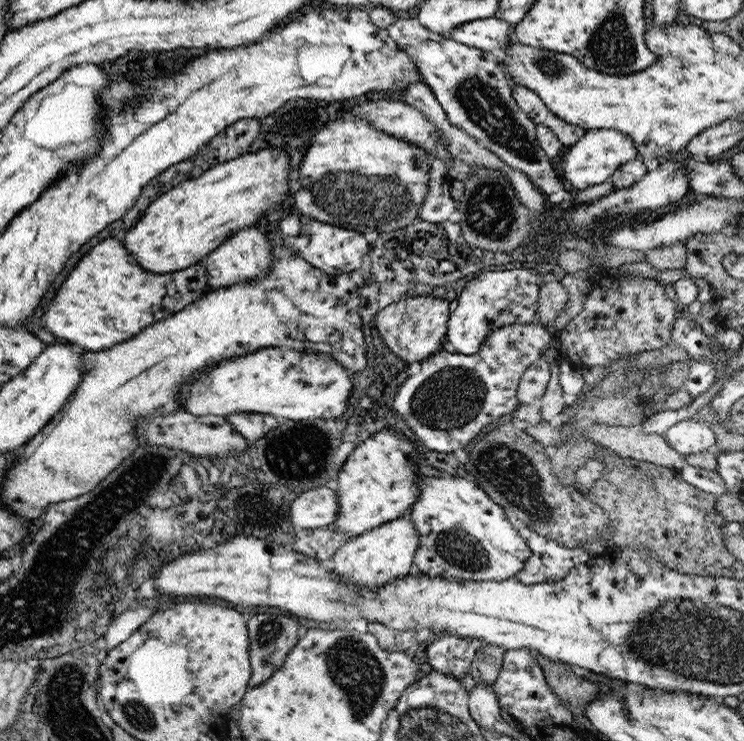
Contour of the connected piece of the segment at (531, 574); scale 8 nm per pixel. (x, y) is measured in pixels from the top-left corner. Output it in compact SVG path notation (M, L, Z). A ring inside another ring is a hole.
M503 508L510 522L520 530L520 533L526 539L526 542L532 550L532 557L528 559L525 567L515 576L522 584L531 585L538 583L551 583L562 580L571 570L578 564L587 563L590 559L589 555L581 548L568 549L560 545L560 542L548 540L545 536L540 536L531 528L528 528L520 522L509 510Z

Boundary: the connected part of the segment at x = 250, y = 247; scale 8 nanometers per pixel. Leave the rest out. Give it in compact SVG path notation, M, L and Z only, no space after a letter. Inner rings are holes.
M252 226L237 230L200 262L205 266L209 286L213 289L224 288L263 278L265 272L271 270L273 252L268 239L258 231L256 226Z

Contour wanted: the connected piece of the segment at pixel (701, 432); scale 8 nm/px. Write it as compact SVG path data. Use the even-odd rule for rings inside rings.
M695 418L673 425L666 432L666 443L680 455L711 451L716 443L715 433L710 426Z

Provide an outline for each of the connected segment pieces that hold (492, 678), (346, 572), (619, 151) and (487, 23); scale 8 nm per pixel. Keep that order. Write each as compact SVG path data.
M483 643L471 664L471 675L475 686L479 684L492 684L493 686L501 671L505 652L506 650L501 646Z
M403 516L381 524L379 527L364 531L344 543L333 555L332 569L337 577L350 584L376 589L396 577L408 575L413 565L414 554L418 551L420 538L412 519Z
M613 128L594 129L585 131L584 136L576 144L566 147L562 160L554 164L562 182L568 188L582 192L596 184L609 181L620 165L639 157L640 154L634 141L627 134Z
M496 17L466 21L452 29L449 37L452 40L479 48L485 51L498 53L513 40L513 26Z

